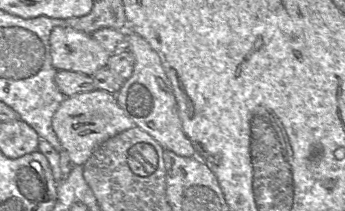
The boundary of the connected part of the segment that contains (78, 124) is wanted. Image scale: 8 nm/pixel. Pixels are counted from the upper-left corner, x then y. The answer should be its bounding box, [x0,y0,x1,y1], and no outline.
[52,89,134,166]

